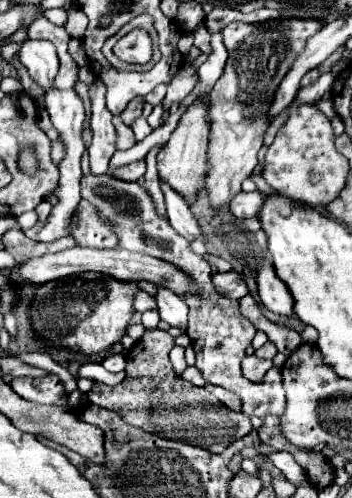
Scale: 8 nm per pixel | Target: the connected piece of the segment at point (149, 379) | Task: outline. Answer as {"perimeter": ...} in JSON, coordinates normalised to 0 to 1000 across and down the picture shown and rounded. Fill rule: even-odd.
{"perimeter":[[[457,661],[412,665],[412,673],[384,689],[384,697],[361,713],[361,757],[355,757],[355,765],[327,773],[327,777],[270,769],[264,781],[247,789],[253,805],[264,813],[332,825],[349,845],[361,845],[366,853],[389,853],[418,869],[440,869],[440,873],[457,873],[457,878],[474,878],[474,882],[491,882],[491,886],[526,886],[537,894],[582,898],[588,906],[605,906],[605,910],[628,910],[662,886],[707,873],[719,865],[713,841],[690,829],[656,825],[656,861],[651,861],[656,869],[651,869],[651,882],[634,882],[634,873],[645,873],[639,857],[628,853],[628,845],[639,845],[634,809],[616,797],[605,797],[599,789],[588,789],[577,777],[554,777],[554,773],[543,773],[543,769],[531,769],[531,765],[520,765],[497,753],[497,745],[480,729],[480,705],[486,701],[491,701],[491,677],[474,665],[457,665]]]}

